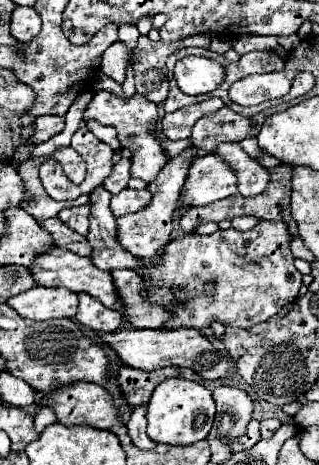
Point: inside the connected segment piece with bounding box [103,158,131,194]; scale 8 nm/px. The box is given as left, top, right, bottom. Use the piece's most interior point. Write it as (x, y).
(120, 176)

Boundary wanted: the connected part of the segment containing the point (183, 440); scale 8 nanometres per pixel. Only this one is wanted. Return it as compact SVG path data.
M169 378L161 382L149 400L147 412L147 434L151 440L161 444L193 444L197 440L207 438L213 418L215 418L215 404L211 392L197 382L183 380L183 378Z

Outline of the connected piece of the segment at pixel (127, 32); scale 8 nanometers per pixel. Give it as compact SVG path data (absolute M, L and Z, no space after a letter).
M121 24L121 26L119 26L119 40L125 42L125 44L129 46L129 50L133 50L137 38L139 38L137 26L133 26L133 24Z

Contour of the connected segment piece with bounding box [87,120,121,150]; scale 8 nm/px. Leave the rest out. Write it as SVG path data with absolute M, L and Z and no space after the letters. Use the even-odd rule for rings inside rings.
M87 122L87 128L89 128L89 132L93 132L101 142L105 142L105 144L109 144L113 150L119 150L121 146L119 146L119 140L117 140L117 132L115 132L115 128L113 126L101 126L101 124L97 124L97 122Z

